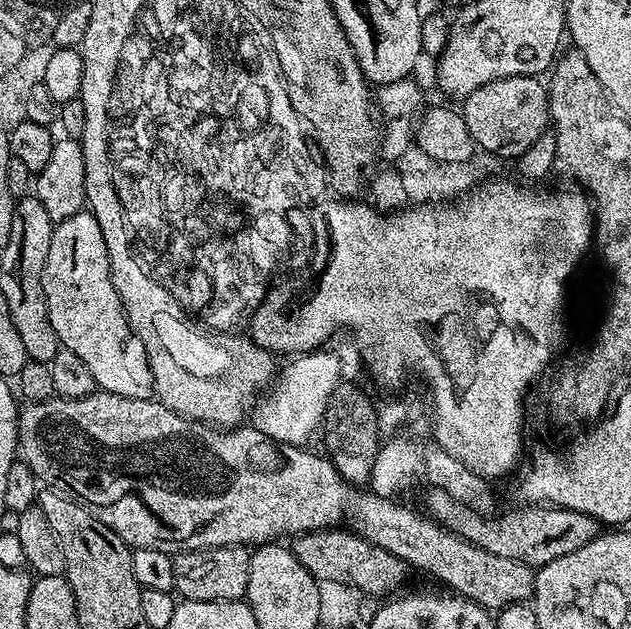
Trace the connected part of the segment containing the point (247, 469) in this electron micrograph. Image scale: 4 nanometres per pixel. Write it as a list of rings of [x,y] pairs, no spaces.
[[[95,390],[79,400],[65,400],[63,396],[54,396],[49,400],[36,401],[34,403],[23,403],[18,409],[18,450],[21,463],[28,465],[32,474],[45,487],[55,488],[63,492],[68,498],[75,500],[88,514],[92,514],[108,530],[115,532],[125,544],[131,549],[147,548],[148,550],[164,550],[171,554],[180,552],[191,552],[192,550],[204,550],[205,548],[229,548],[231,546],[257,546],[281,541],[282,536],[293,538],[301,536],[304,532],[317,532],[320,528],[333,528],[338,525],[349,526],[359,536],[368,542],[388,550],[388,554],[396,554],[411,569],[427,572],[440,580],[441,585],[447,586],[452,592],[460,596],[467,596],[474,600],[480,607],[487,610],[501,610],[515,602],[526,602],[534,595],[535,569],[525,565],[524,562],[512,558],[501,557],[498,554],[489,553],[488,550],[480,549],[470,544],[460,535],[443,527],[436,520],[427,515],[421,516],[402,504],[394,504],[393,499],[377,496],[373,490],[363,490],[355,484],[350,484],[338,472],[333,462],[325,455],[317,456],[314,452],[305,452],[306,448],[293,444],[279,444],[272,437],[266,437],[260,430],[253,426],[235,426],[229,430],[223,430],[212,424],[204,424],[201,420],[189,420],[187,416],[176,414],[168,410],[156,398],[141,400],[140,398],[124,398],[120,394]]]

